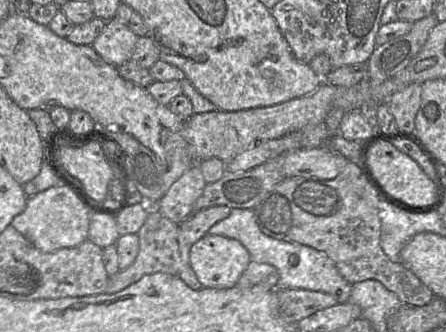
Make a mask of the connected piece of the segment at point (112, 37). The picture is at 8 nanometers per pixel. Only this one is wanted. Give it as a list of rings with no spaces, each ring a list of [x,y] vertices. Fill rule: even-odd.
[[[119,19],[106,23],[91,47],[108,64],[119,67],[131,60],[138,36]]]

